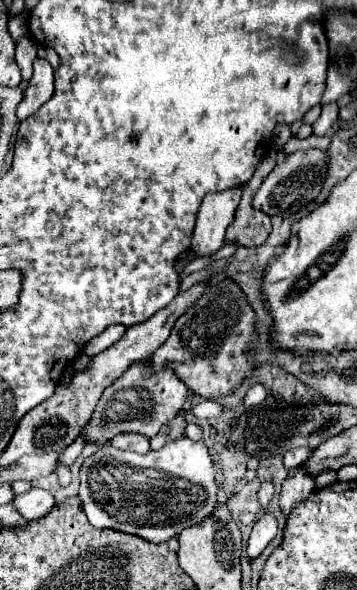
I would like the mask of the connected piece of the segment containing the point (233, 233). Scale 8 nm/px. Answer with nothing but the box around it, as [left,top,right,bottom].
[226,151,276,245]

